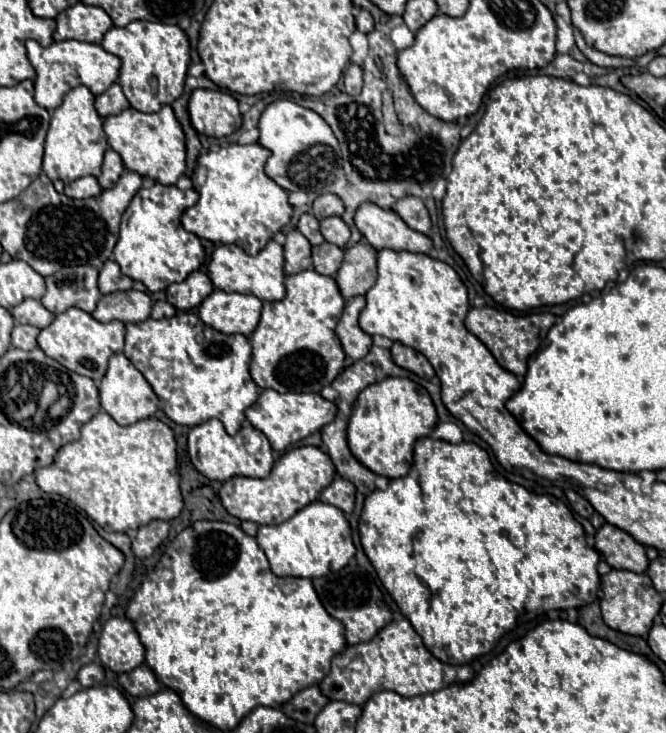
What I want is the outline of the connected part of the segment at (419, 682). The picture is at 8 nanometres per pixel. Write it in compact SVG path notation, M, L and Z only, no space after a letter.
M398 620L386 624L370 642L360 646L346 646L346 650L332 660L332 668L318 684L318 688L328 700L342 700L362 706L372 694L382 690L392 690L404 698L410 698L436 692L442 686L460 684L472 678L474 672L470 666L442 664L424 648L412 624L408 620Z

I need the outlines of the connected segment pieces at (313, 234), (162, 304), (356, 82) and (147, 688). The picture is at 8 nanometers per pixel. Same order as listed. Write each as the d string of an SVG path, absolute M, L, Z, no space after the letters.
M302 214L296 228L298 228L298 232L302 232L302 234L308 238L308 242L310 242L312 246L324 242L324 238L322 238L322 234L320 234L320 224L318 224L318 220L316 220L312 214Z
M158 300L152 308L152 318L168 318L168 316L174 316L176 314L176 308L170 306L166 300Z
M354 62L348 64L348 68L344 70L344 86L348 94L360 94L362 90L362 68Z
M142 664L138 668L134 668L132 672L126 672L126 674L120 674L118 676L118 682L120 686L134 698L140 698L140 696L150 696L154 692L158 692L160 684L154 676L154 672Z

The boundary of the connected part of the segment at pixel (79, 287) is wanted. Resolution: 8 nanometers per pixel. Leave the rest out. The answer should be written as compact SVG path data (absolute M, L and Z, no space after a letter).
M66 266L46 278L46 294L40 302L52 314L60 314L70 306L92 312L102 296L96 278L98 270L92 266Z

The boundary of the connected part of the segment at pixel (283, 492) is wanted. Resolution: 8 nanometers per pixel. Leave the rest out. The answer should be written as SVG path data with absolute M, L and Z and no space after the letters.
M300 446L288 450L280 460L276 460L272 472L266 478L246 478L236 476L222 484L218 496L222 506L240 520L250 520L256 524L280 524L286 522L294 512L314 502L336 476L334 464L320 448Z

